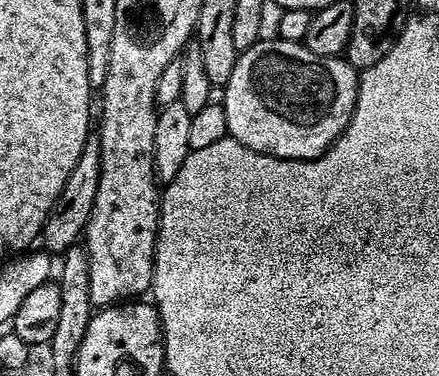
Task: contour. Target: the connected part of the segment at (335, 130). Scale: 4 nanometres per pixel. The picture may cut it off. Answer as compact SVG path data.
M261 38L250 49L239 52L234 73L230 73L230 81L223 84L227 134L260 155L273 155L279 159L317 159L346 129L356 108L360 75L357 68L349 65L347 58L319 55L303 43L271 38Z

